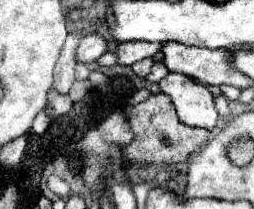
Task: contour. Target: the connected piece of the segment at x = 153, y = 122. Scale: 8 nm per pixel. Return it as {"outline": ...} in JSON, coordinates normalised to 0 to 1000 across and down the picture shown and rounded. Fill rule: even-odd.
{"outline":[[[650,445],[594,455],[579,483],[500,512],[492,541],[531,646],[524,675],[484,703],[500,789],[697,789],[736,770],[744,742],[760,742],[823,665],[823,627],[705,579],[681,483],[665,483]]]}

